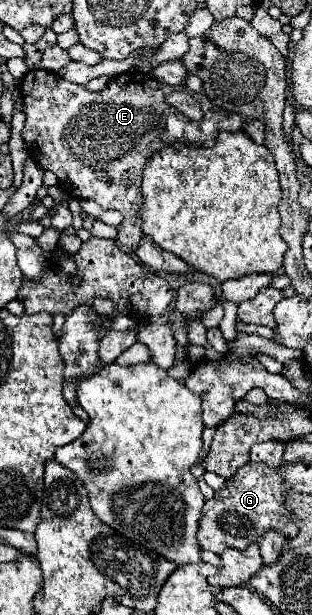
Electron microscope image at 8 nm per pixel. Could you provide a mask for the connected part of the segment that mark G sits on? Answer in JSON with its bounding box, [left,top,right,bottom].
[196,464,296,554]

